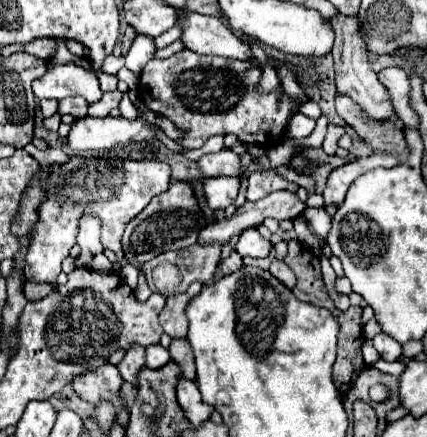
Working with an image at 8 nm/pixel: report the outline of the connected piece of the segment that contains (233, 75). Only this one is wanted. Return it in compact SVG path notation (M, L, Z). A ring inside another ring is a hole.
M182 49L168 59L152 59L140 75L140 95L144 105L168 117L176 129L184 131L176 143L184 149L198 149L214 135L236 135L242 143L268 147L278 143L284 133L286 119L294 105L288 105L284 91L270 95L256 95L254 85L260 81L262 71L254 63L202 57L194 51Z

